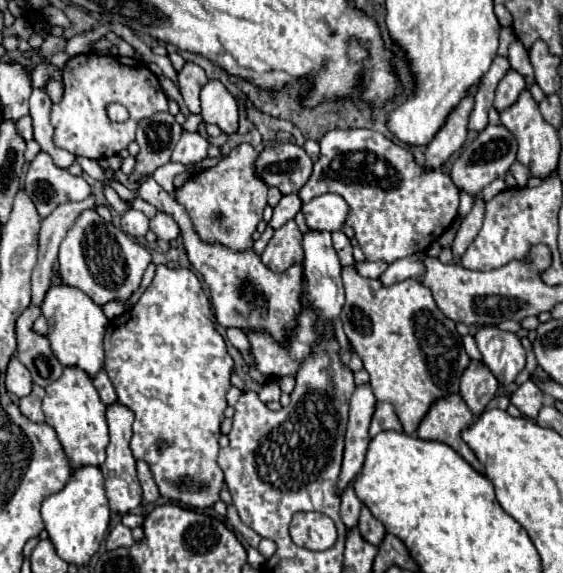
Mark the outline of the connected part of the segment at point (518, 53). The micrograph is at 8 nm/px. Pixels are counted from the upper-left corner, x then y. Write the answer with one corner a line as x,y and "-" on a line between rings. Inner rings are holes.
519,40
511,42
511,46
509,46
509,62
517,72
523,72
523,76
527,76
527,88
529,88
529,84
533,82
533,68
529,62
527,48

